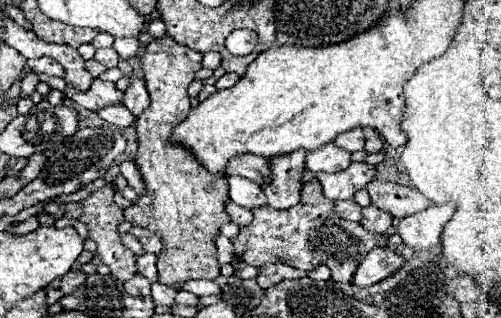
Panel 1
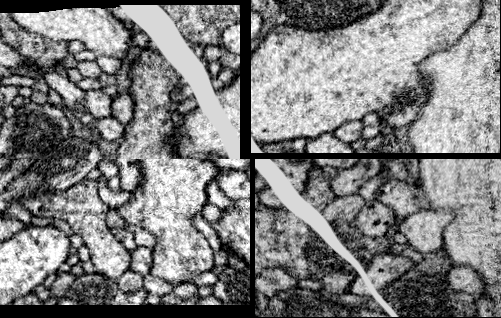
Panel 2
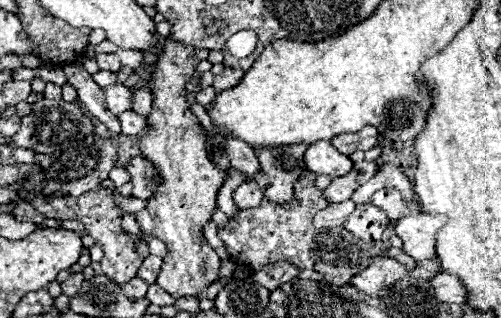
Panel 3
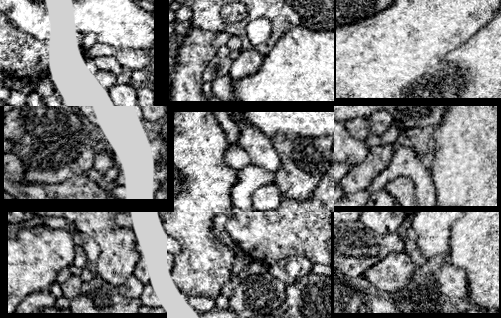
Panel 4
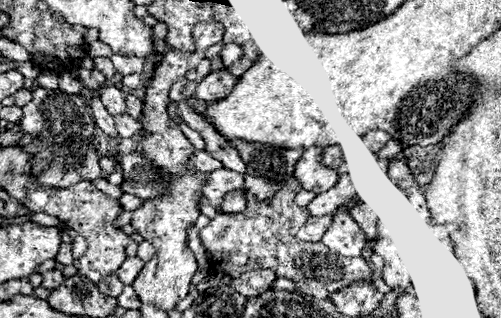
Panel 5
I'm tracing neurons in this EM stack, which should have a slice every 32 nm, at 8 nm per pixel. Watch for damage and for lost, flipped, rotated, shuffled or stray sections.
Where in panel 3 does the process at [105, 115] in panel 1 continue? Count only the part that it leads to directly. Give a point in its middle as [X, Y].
[132, 124]

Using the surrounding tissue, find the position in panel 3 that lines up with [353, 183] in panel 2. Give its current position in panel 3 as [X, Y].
[345, 190]

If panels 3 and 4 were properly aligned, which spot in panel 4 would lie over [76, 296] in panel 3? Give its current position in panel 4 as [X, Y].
[76, 298]

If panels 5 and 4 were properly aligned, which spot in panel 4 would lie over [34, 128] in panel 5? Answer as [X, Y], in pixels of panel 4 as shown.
[17, 133]

